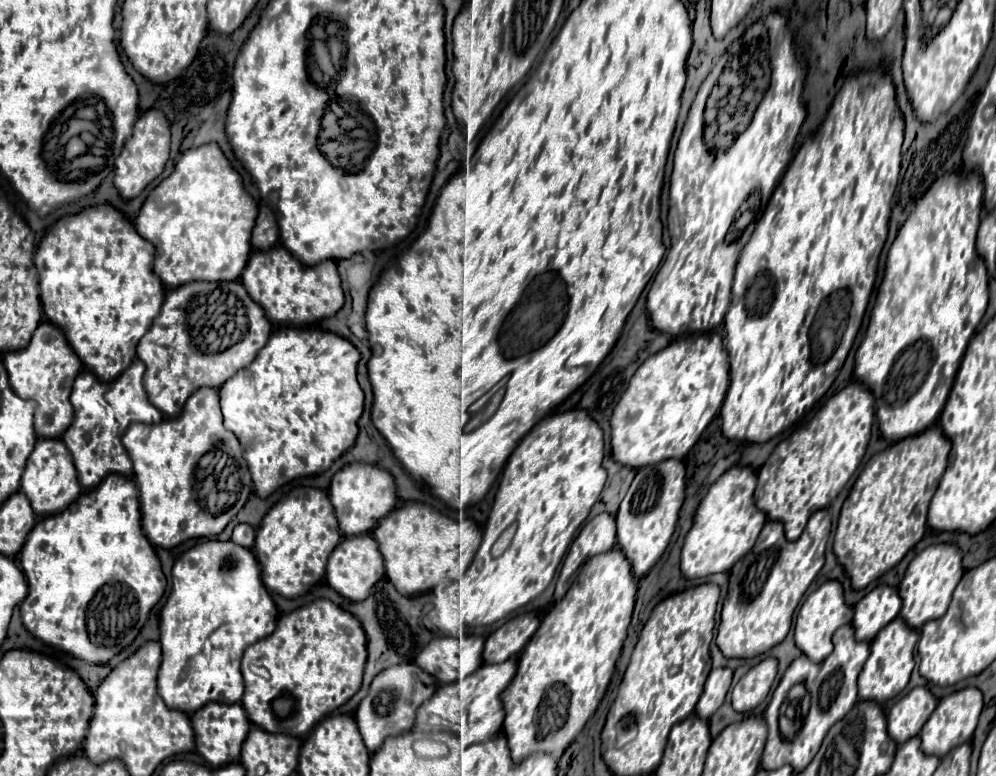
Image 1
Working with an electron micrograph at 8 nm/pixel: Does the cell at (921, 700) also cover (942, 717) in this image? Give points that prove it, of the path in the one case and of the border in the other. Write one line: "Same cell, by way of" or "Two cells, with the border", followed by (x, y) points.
Two cells, with the border (919, 736), (921, 730), (923, 729), (923, 726), (928, 722), (930, 715), (932, 715), (934, 709), (936, 709), (936, 707), (938, 706), (939, 701)

